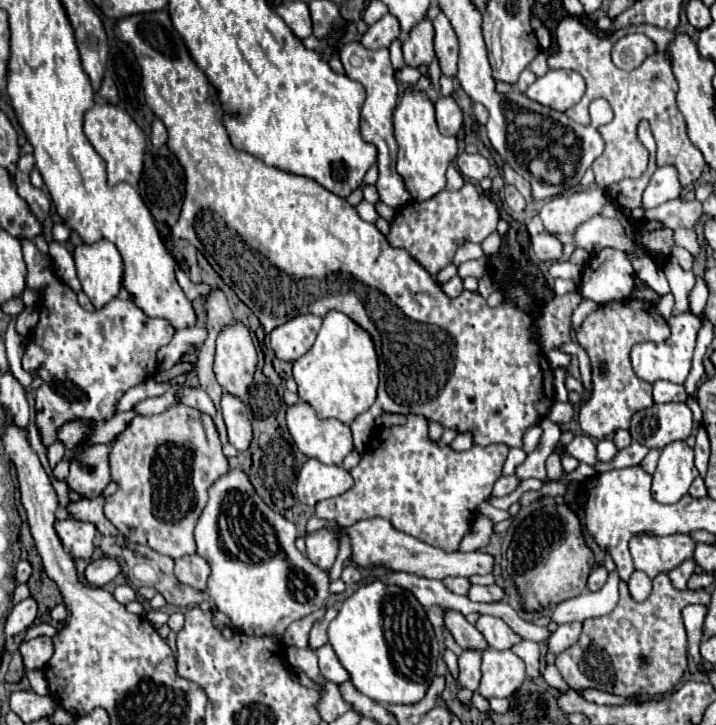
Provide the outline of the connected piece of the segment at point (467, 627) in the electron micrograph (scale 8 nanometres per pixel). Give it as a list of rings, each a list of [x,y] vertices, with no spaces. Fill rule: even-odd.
[[[447,611],[445,613],[445,627],[451,631],[451,635],[455,637],[455,641],[463,649],[473,649],[473,651],[485,651],[485,649],[489,649],[487,641],[477,631],[477,627],[471,625],[461,613]]]

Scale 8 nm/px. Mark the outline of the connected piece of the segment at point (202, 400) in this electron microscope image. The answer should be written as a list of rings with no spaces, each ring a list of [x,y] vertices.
[[[181,387],[175,397],[177,397],[179,403],[185,403],[189,407],[195,407],[201,413],[207,413],[211,417],[215,415],[213,401],[211,401],[211,397],[201,387]]]

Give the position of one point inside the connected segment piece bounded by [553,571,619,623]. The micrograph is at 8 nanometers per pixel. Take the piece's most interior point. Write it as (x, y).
(588, 604)

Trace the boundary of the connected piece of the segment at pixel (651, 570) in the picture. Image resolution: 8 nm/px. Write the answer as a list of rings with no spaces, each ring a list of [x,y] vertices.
[[[675,533],[667,537],[637,535],[629,541],[629,551],[635,569],[647,573],[651,579],[659,573],[667,573],[693,557],[695,541],[689,535]]]

